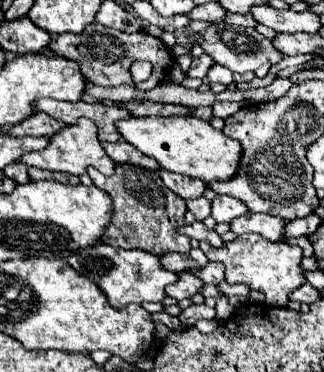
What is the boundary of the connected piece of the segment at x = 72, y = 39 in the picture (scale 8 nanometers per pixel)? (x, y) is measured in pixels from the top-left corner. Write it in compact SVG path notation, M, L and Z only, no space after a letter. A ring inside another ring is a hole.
M90 23L82 33L64 33L58 35L56 41L52 39L50 49L56 51L56 55L66 57L66 59L74 59L80 63L80 69L84 71L84 77L100 87L116 87L116 85L134 85L136 89L148 91L154 89L156 85L160 85L162 81L168 79L170 69L174 65L174 55L172 51L162 43L162 39L148 35L146 31L138 31L138 33L122 33L110 27L104 27L100 23ZM144 59L152 63L152 75L144 81L144 83L134 83L132 75L130 75L130 67L134 61Z

